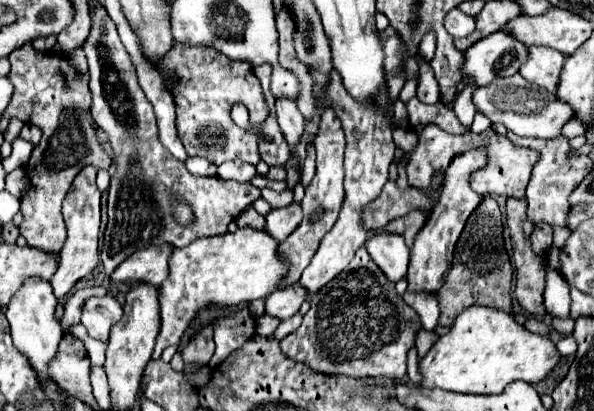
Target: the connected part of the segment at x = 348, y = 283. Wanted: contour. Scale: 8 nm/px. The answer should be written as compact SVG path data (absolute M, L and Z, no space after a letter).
M350 262L334 280L330 280L320 292L312 296L310 310L304 314L302 326L280 340L282 352L302 364L308 364L314 372L322 374L344 374L352 378L360 376L382 376L390 380L406 378L406 358L408 350L414 348L418 330L422 328L420 316L404 298L394 290L394 284L380 272L380 268L370 262Z

